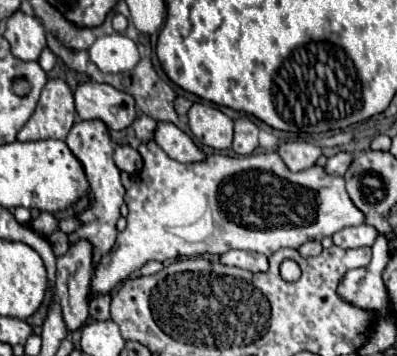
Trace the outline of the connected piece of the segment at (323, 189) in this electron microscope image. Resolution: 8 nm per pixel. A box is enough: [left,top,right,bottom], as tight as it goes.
[89,141,365,299]

